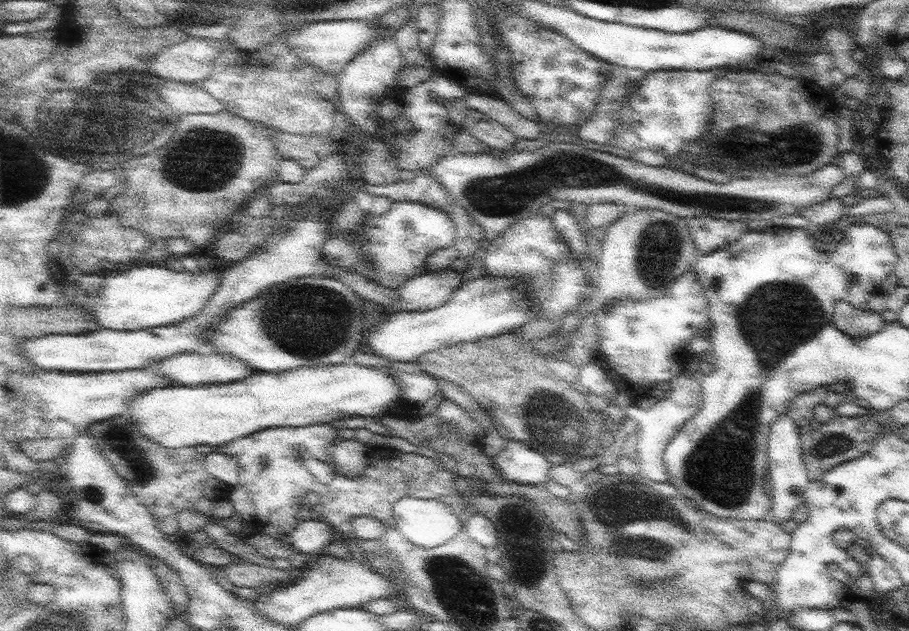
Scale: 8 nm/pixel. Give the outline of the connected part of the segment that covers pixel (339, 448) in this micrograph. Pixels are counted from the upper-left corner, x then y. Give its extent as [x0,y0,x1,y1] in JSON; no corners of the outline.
[331,439,369,478]

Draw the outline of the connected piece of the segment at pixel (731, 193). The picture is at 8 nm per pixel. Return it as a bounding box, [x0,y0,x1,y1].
[428,142,845,243]

